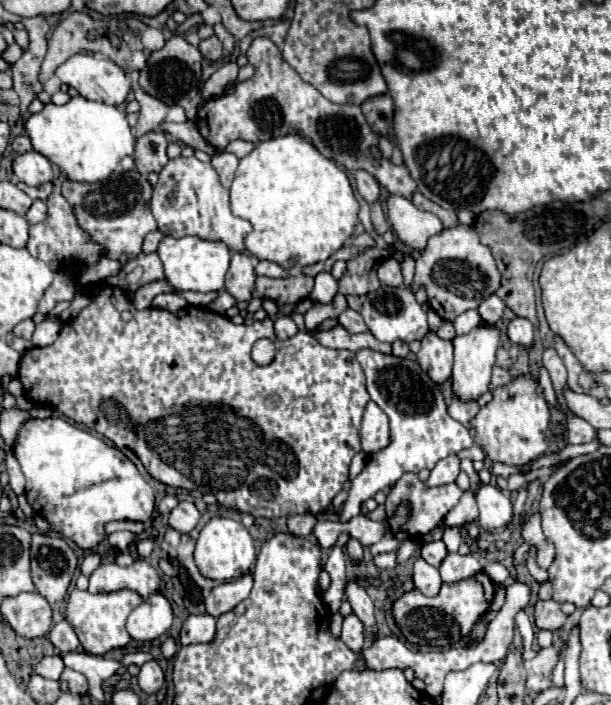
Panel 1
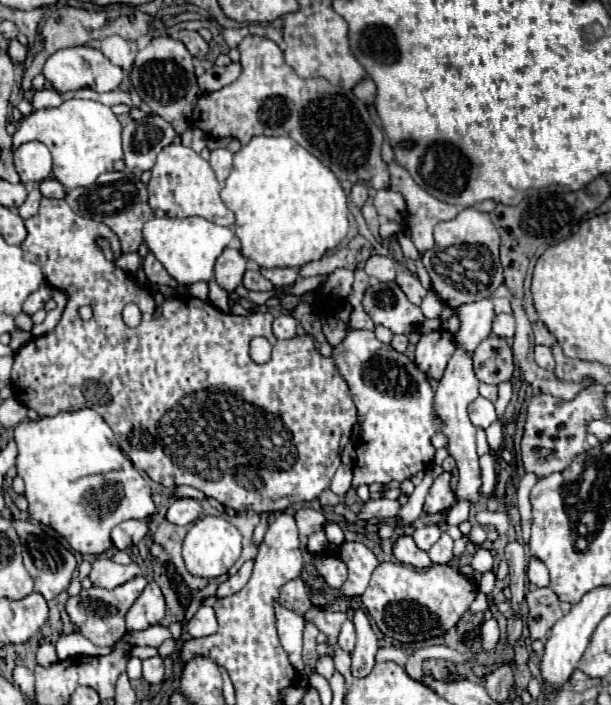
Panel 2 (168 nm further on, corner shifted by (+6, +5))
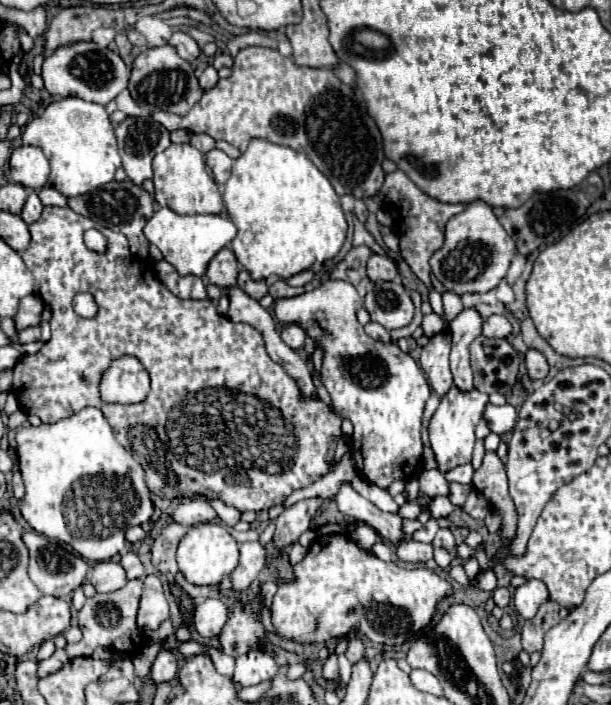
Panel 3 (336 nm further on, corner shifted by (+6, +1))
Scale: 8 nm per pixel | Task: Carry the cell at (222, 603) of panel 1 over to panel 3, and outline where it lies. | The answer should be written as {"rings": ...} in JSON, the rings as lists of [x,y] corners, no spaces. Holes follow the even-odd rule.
{"rings":[[[254,540],[254,542],[242,542],[240,544],[240,562],[236,570],[232,572],[234,580],[234,590],[244,592],[250,588],[250,584],[256,580],[260,570],[266,566],[266,550],[264,546]]]}

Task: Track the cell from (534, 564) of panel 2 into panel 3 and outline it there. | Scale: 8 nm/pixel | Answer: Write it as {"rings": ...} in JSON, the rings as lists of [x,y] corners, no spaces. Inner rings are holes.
{"rings":[[[526,580],[522,586],[516,588],[514,592],[514,606],[518,610],[518,614],[522,618],[534,618],[538,608],[548,602],[550,596],[548,596],[548,588],[544,582],[540,580]]]}

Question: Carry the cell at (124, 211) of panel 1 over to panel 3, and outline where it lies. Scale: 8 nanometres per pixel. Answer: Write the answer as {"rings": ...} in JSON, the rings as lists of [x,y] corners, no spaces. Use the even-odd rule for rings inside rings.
{"rings":[[[132,180],[124,182],[108,182],[102,188],[96,188],[94,192],[70,198],[70,208],[86,218],[92,218],[94,222],[114,228],[114,232],[122,232],[130,240],[130,252],[138,258],[148,258],[148,240],[142,232],[146,220],[154,214],[154,198],[140,186],[136,186]]]}

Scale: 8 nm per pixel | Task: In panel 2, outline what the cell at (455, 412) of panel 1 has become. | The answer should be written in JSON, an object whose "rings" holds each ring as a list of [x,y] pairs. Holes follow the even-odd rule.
{"rings":[[[478,396],[474,400],[474,404],[470,404],[470,422],[476,428],[488,428],[492,422],[496,420],[496,412],[494,412],[494,404],[482,396]]]}

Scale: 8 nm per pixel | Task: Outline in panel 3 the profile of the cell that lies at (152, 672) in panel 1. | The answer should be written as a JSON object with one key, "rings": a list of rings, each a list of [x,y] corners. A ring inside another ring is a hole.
{"rings":[[[164,650],[158,654],[158,658],[152,664],[150,678],[156,682],[170,682],[178,674],[178,658],[174,650]]]}

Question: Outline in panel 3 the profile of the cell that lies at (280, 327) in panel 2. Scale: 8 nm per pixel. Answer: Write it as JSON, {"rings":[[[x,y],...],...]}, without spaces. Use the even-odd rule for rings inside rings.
{"rings":[[[296,324],[284,326],[284,330],[282,330],[280,336],[282,336],[282,340],[284,340],[290,348],[294,348],[294,350],[302,348],[302,346],[304,346],[304,340],[306,340],[306,332],[304,332],[300,326],[296,326]]]}

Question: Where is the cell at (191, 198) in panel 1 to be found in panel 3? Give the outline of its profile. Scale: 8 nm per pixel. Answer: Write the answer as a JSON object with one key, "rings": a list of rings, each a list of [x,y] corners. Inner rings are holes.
{"rings":[[[170,144],[170,148],[166,148],[164,152],[154,156],[154,186],[156,186],[156,192],[154,192],[156,202],[160,206],[170,206],[178,214],[220,214],[224,208],[218,186],[206,172],[204,154],[200,150],[196,150],[192,144]]]}

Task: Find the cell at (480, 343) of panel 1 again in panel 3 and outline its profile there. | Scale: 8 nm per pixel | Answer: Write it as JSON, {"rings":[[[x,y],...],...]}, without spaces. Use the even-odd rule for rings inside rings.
{"rings":[[[456,386],[450,388],[446,396],[442,396],[440,406],[430,422],[430,446],[434,450],[438,470],[448,472],[460,464],[466,464],[472,460],[472,448],[474,448],[474,428],[480,422],[480,416],[484,412],[484,406],[488,404],[488,396],[480,394],[478,390],[462,394]]]}

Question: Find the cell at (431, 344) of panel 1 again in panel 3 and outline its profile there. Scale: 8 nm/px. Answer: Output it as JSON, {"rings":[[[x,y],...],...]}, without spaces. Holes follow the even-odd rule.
{"rings":[[[442,330],[440,334],[430,338],[430,342],[422,348],[420,354],[420,366],[424,372],[428,372],[428,382],[438,396],[444,396],[452,388],[452,372],[448,364],[450,344],[450,332]]]}

